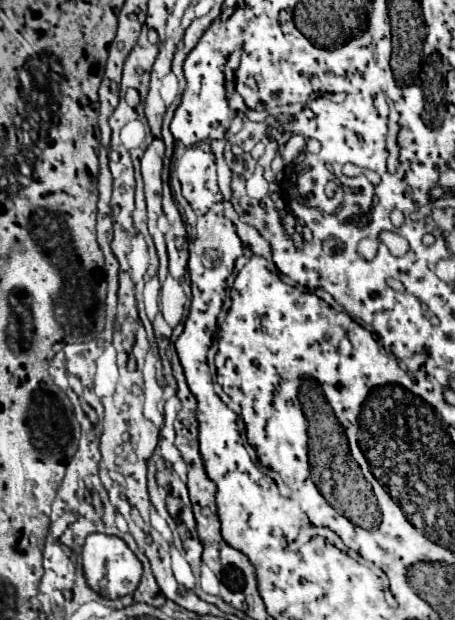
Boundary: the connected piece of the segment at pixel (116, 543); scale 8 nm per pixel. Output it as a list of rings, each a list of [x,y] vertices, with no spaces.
[[[90,534],[82,546],[82,564],[84,564],[84,576],[90,584],[90,588],[94,588],[100,594],[100,568],[102,568],[102,578],[106,578],[106,586],[102,588],[102,592],[106,594],[106,598],[118,598],[118,596],[126,596],[132,594],[138,588],[140,576],[142,576],[142,564],[136,558],[136,554],[128,548],[128,544],[118,538],[118,536],[110,536],[110,534]]]

